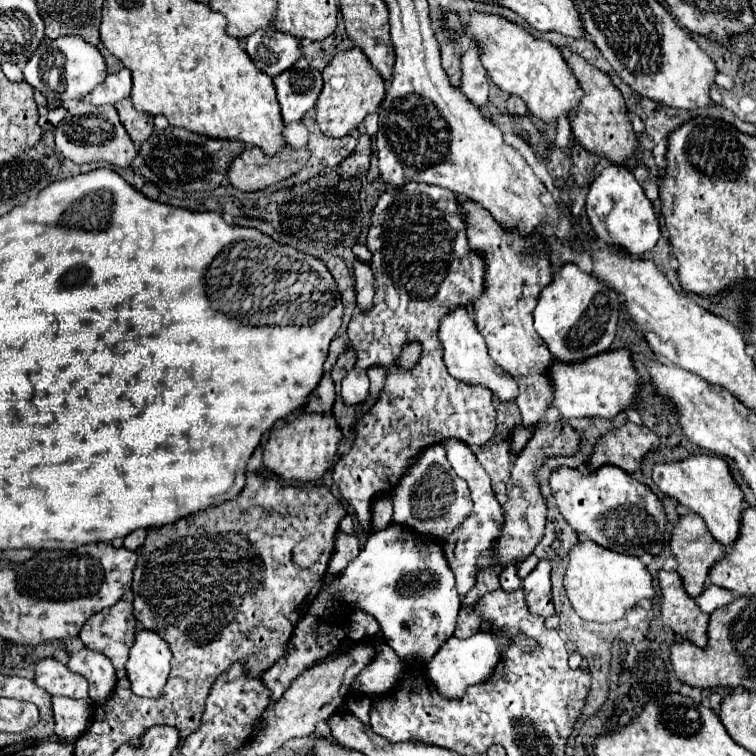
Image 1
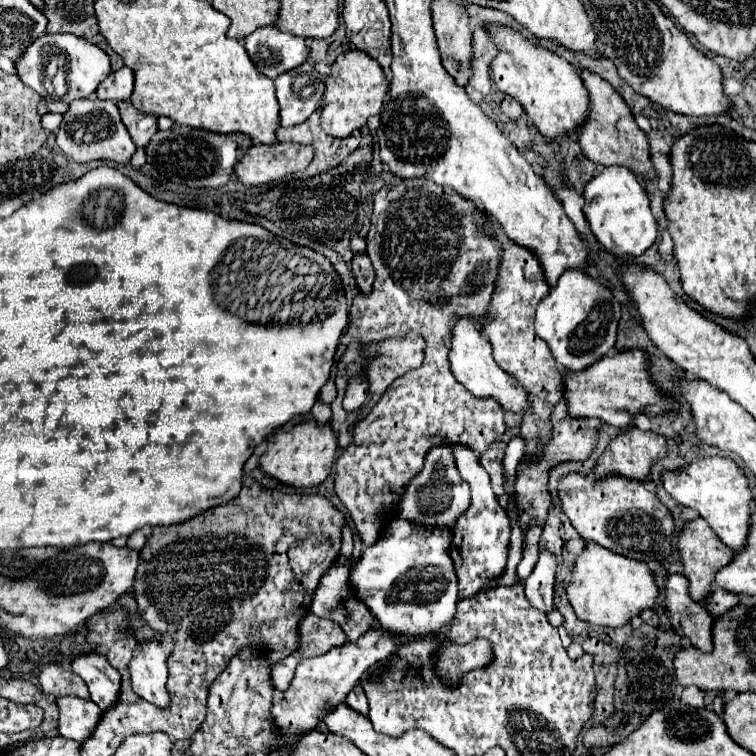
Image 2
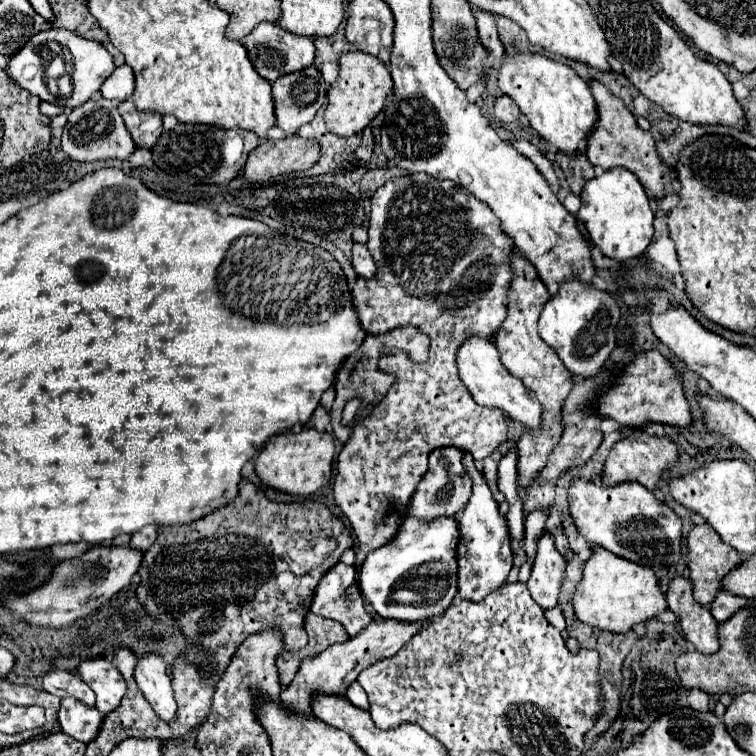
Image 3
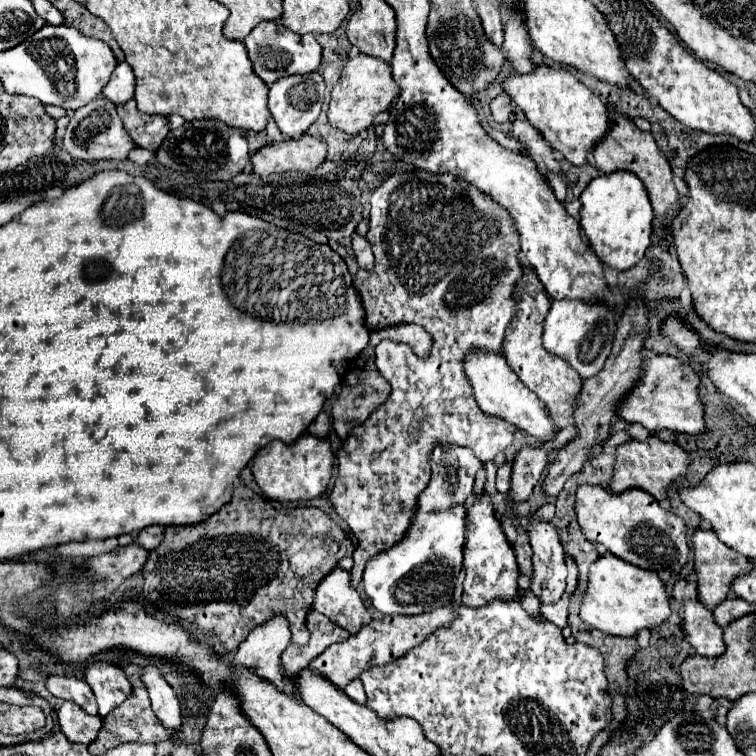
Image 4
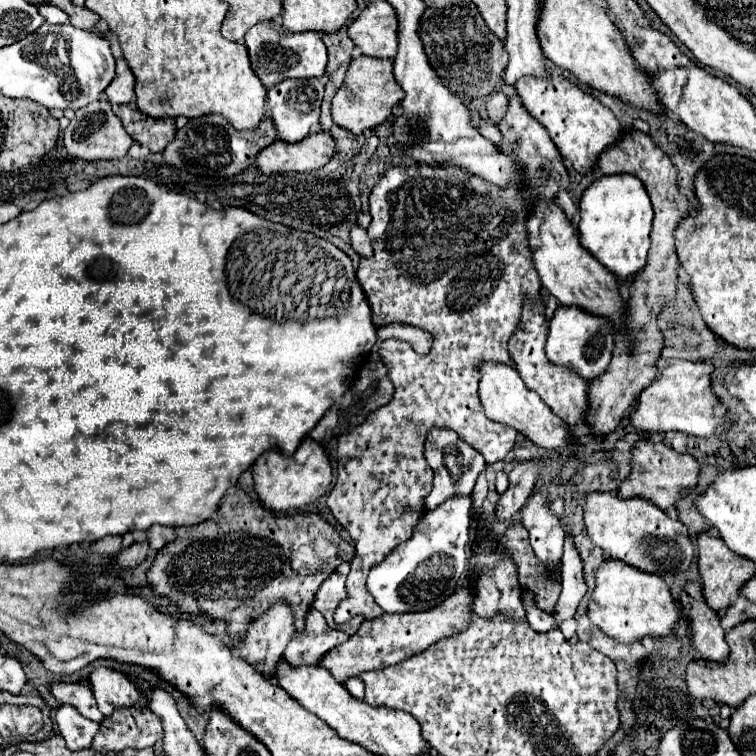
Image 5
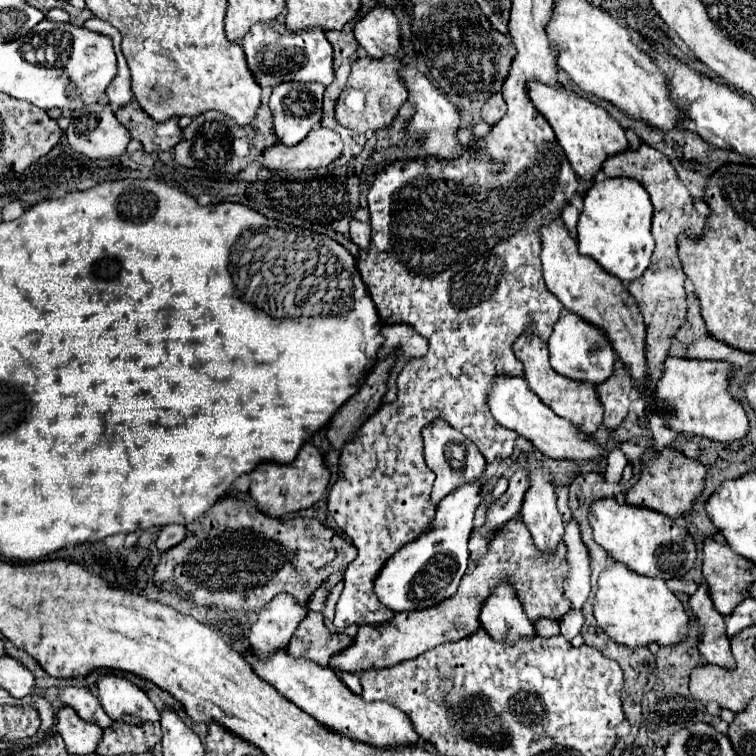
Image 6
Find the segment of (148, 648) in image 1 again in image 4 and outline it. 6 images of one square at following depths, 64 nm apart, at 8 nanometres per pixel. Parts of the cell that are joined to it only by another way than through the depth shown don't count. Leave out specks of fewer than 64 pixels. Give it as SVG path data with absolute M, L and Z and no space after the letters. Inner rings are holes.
M146 666L144 672L142 672L142 682L148 688L154 714L160 718L164 728L174 732L172 740L176 740L178 734L180 734L182 718L180 718L180 704L178 704L178 698L174 694L174 690L160 676L160 668L158 666Z

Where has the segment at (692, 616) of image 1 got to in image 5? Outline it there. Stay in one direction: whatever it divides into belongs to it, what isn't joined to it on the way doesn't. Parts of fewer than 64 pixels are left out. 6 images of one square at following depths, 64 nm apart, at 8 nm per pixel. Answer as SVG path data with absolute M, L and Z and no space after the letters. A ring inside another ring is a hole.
M690 582L682 590L680 604L684 604L690 616L692 642L704 660L726 662L730 648L724 638L724 628L720 626L720 616L706 604L702 594L702 582Z

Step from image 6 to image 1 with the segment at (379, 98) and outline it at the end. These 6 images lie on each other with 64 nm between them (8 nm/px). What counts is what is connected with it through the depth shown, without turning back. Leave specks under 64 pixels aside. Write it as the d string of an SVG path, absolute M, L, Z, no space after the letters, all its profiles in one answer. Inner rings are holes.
M360 48L338 52L332 58L332 62L324 68L322 78L324 78L324 88L320 100L316 102L316 122L320 130L332 138L342 138L350 134L354 128L358 128L358 124L368 114L376 112L386 92L384 78L366 60L366 54Z

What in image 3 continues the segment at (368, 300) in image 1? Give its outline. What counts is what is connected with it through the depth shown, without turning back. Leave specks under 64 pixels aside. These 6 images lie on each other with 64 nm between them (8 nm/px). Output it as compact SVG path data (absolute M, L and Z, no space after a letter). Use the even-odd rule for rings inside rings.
M354 242L354 248L352 248L352 264L354 264L358 276L372 278L372 276L376 274L376 264L374 264L374 258L372 258L372 254L368 252L366 244Z

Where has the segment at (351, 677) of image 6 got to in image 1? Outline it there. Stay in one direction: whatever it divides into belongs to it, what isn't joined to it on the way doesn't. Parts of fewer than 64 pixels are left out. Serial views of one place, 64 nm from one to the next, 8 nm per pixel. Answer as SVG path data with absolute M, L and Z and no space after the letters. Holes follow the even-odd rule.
M354 692L348 696L346 700L346 708L356 716L360 718L362 722L368 722L370 720L370 698L362 692Z

